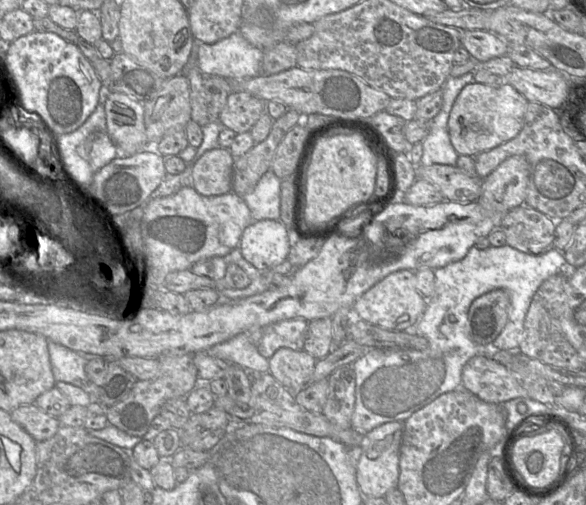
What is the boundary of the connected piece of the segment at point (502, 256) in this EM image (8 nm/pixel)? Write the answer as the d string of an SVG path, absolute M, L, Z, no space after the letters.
M505 244L501 247L491 245L484 250L473 246L463 259L434 269L434 293L427 299L426 308L414 327L417 334L427 338L428 347L425 350L370 348L352 363L355 372L352 427L367 433L387 422L404 422L438 396L463 388L462 370L465 364L490 348L470 338L468 321L471 303L489 291L504 289L510 297L510 316L504 329L491 343L491 349L518 350L534 294L547 278L566 268L564 254L556 248L531 255Z

